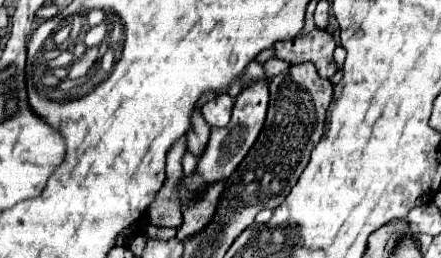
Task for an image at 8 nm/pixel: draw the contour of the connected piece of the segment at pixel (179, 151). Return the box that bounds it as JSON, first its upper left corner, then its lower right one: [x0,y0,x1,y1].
[147,135,187,227]

